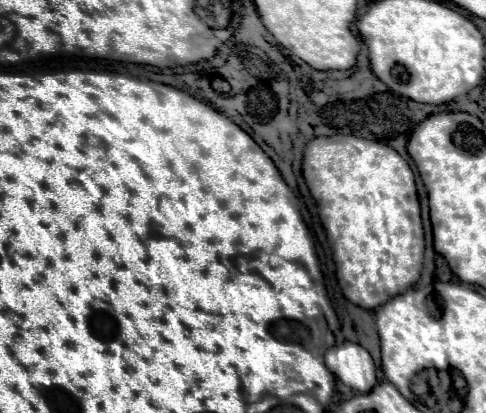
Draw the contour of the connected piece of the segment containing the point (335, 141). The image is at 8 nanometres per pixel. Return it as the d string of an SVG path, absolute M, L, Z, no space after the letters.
M352 134L314 138L304 150L302 174L318 202L318 216L334 250L338 284L352 304L374 310L418 282L425 250L420 204L414 174L394 148Z

